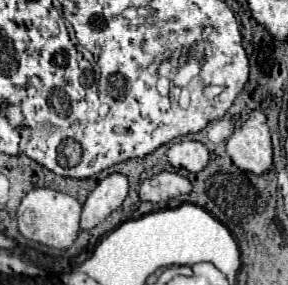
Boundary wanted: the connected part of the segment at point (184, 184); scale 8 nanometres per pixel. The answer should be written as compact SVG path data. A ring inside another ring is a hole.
M159 172L153 178L141 182L139 198L145 202L163 202L191 192L191 182L177 172Z

